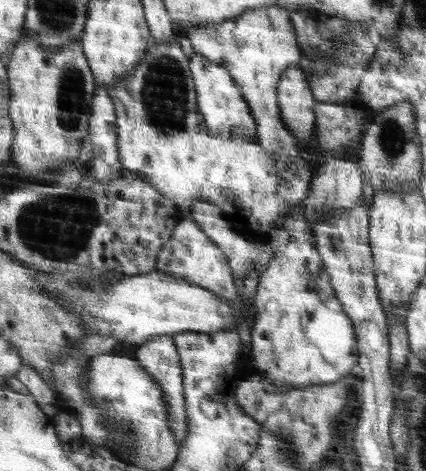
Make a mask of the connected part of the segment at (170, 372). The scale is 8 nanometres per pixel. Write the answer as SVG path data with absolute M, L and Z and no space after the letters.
M171 335L153 337L153 339L147 340L147 342L139 346L136 352L136 360L160 382L165 400L167 400L170 429L174 432L174 436L180 448L180 443L184 441L184 437L187 436L188 432L186 415L188 407L186 401L187 397L184 393L183 362L180 361L180 354L179 350L176 348L176 342L173 341Z

